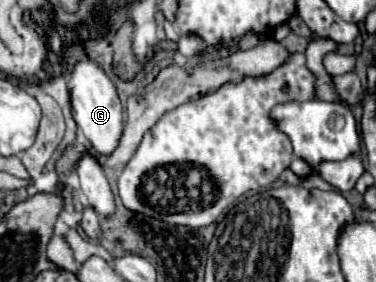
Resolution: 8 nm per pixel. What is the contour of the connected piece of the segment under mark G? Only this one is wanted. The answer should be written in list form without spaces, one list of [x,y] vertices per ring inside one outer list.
[[[86,58],[76,62],[68,88],[72,98],[72,116],[76,124],[80,126],[84,136],[90,140],[96,154],[100,156],[110,154],[118,146],[118,138],[122,134],[122,122],[124,122],[124,112],[122,112],[122,104],[120,104],[114,82],[106,76],[106,72],[100,68],[96,60]]]

